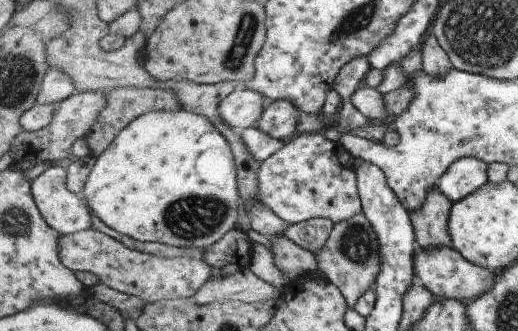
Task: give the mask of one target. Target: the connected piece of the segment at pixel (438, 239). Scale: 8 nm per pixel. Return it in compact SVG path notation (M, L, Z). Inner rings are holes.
M435 186L426 196L425 207L409 212L420 248L452 246L449 222L453 206L454 202Z

